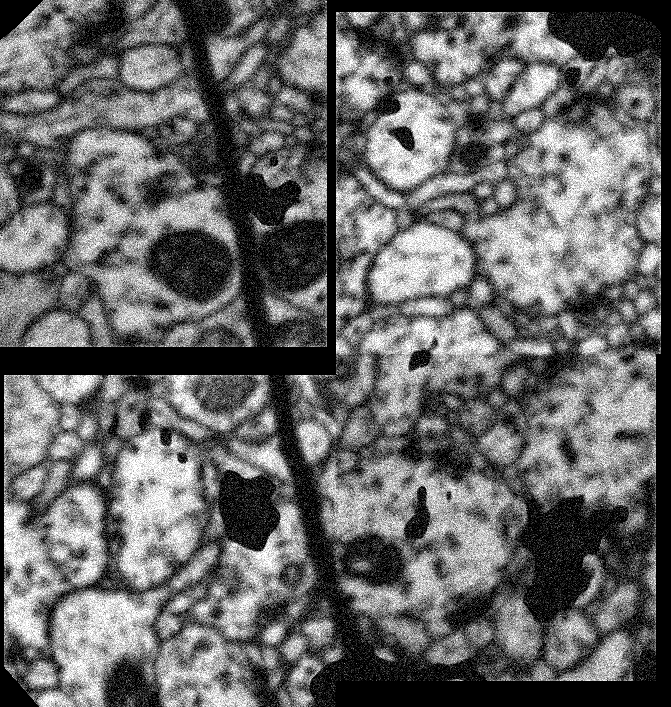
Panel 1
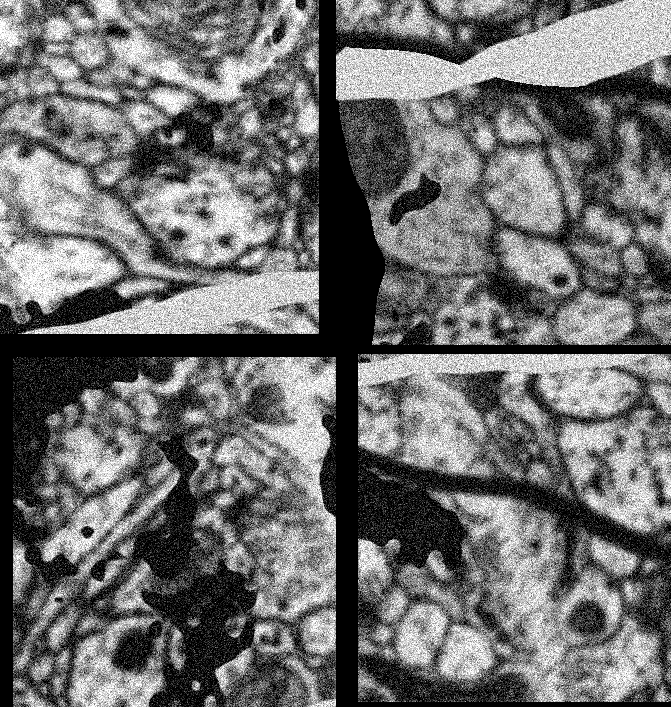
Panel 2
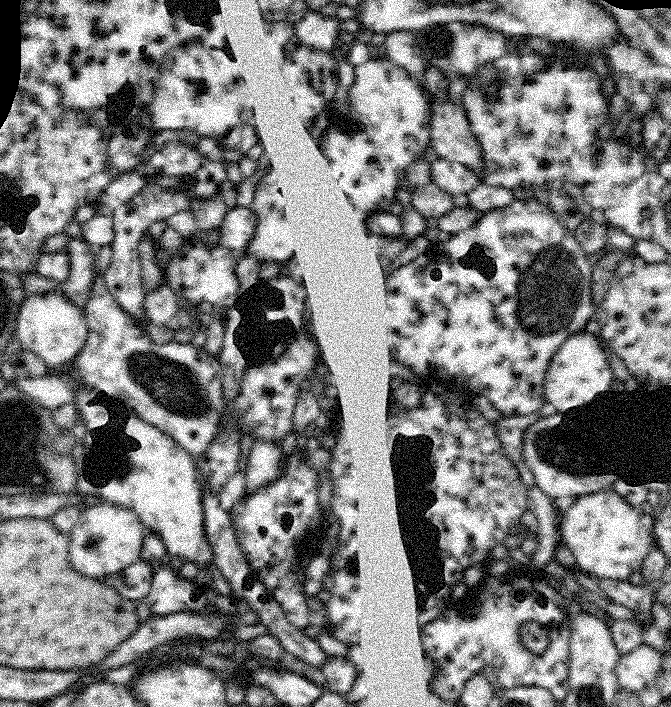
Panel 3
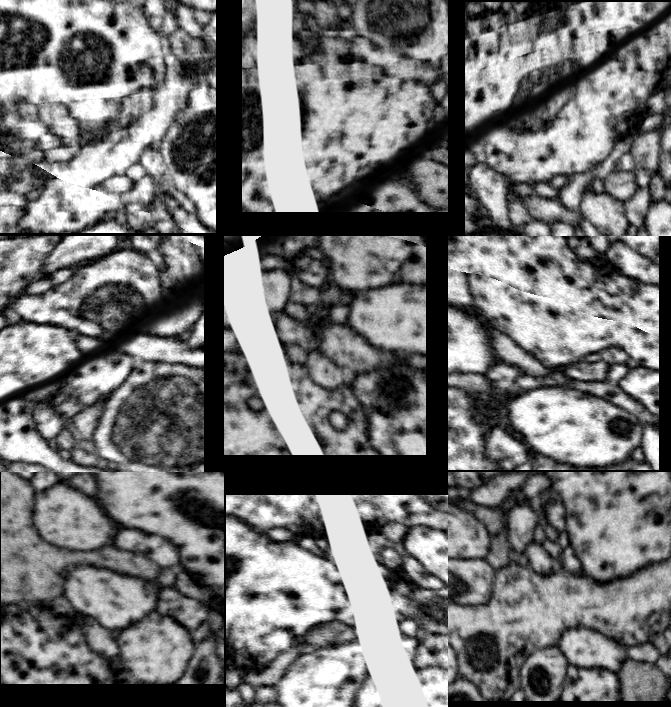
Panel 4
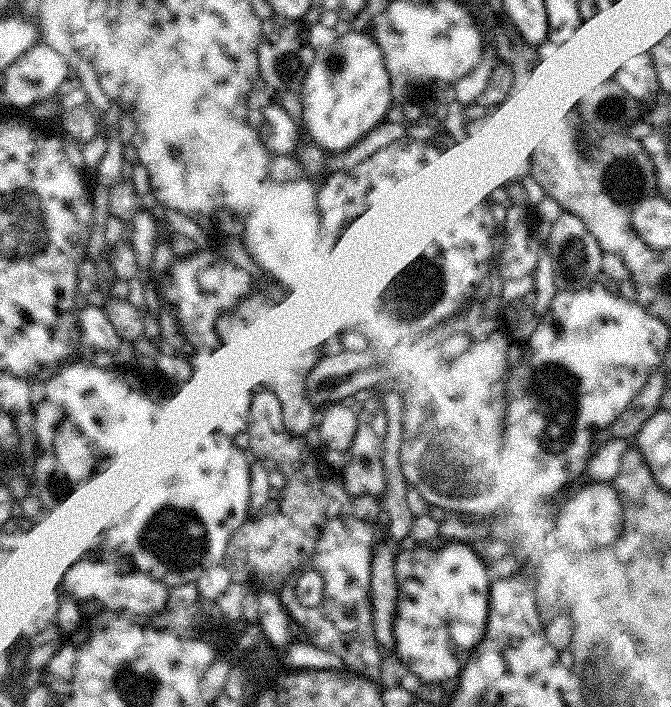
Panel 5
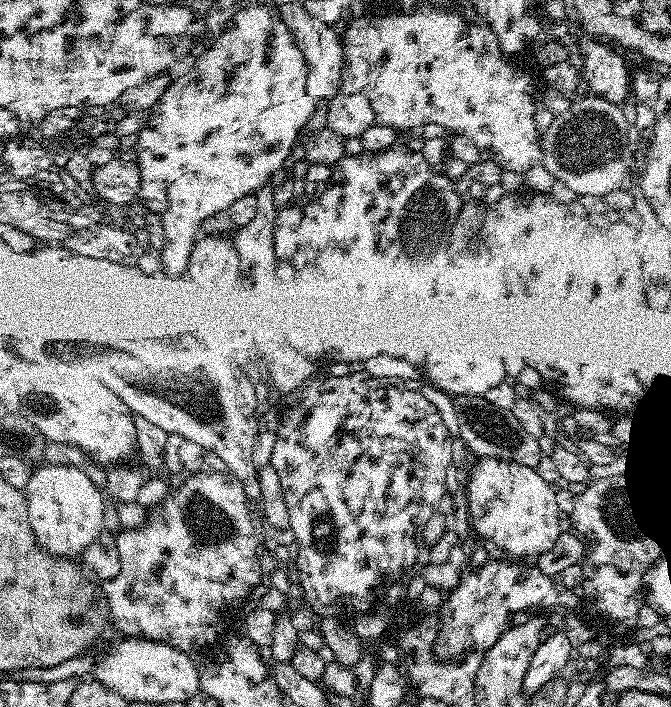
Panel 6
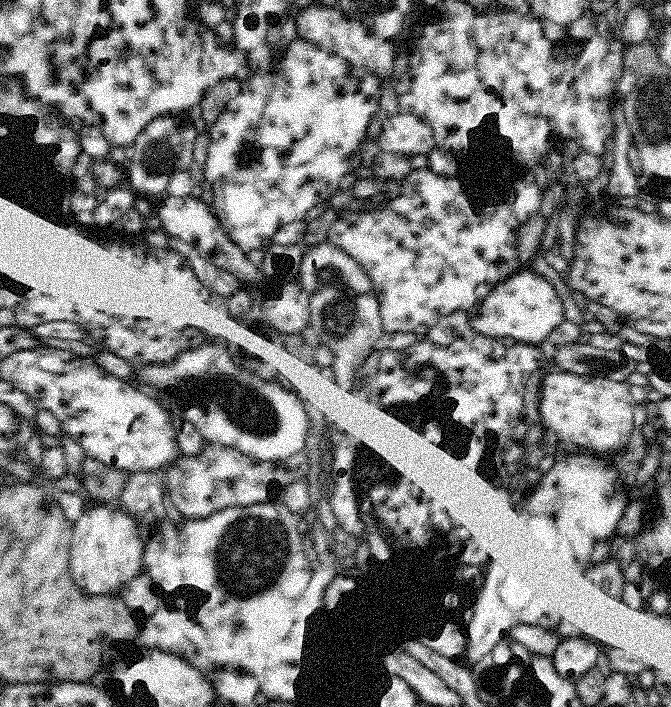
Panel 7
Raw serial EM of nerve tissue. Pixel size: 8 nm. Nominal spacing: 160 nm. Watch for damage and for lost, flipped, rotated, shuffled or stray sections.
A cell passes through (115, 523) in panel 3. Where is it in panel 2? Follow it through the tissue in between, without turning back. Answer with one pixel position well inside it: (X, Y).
(524, 190)

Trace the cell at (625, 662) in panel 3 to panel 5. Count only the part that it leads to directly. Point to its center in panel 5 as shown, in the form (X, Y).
(524, 3)

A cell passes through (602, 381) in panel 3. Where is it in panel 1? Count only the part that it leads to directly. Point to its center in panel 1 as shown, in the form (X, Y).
(428, 259)

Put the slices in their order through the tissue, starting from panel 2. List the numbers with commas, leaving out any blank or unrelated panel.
2, 4, 5, 1, 7, 6, 3

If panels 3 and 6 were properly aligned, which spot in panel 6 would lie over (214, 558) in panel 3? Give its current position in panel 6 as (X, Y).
(183, 540)

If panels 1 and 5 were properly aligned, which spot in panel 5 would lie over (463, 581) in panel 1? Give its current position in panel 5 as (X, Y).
(75, 473)

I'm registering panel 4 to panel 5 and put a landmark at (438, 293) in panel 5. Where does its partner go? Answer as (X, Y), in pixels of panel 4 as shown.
(377, 425)

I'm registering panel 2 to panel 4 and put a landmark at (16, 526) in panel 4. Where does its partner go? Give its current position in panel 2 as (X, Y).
(469, 194)

